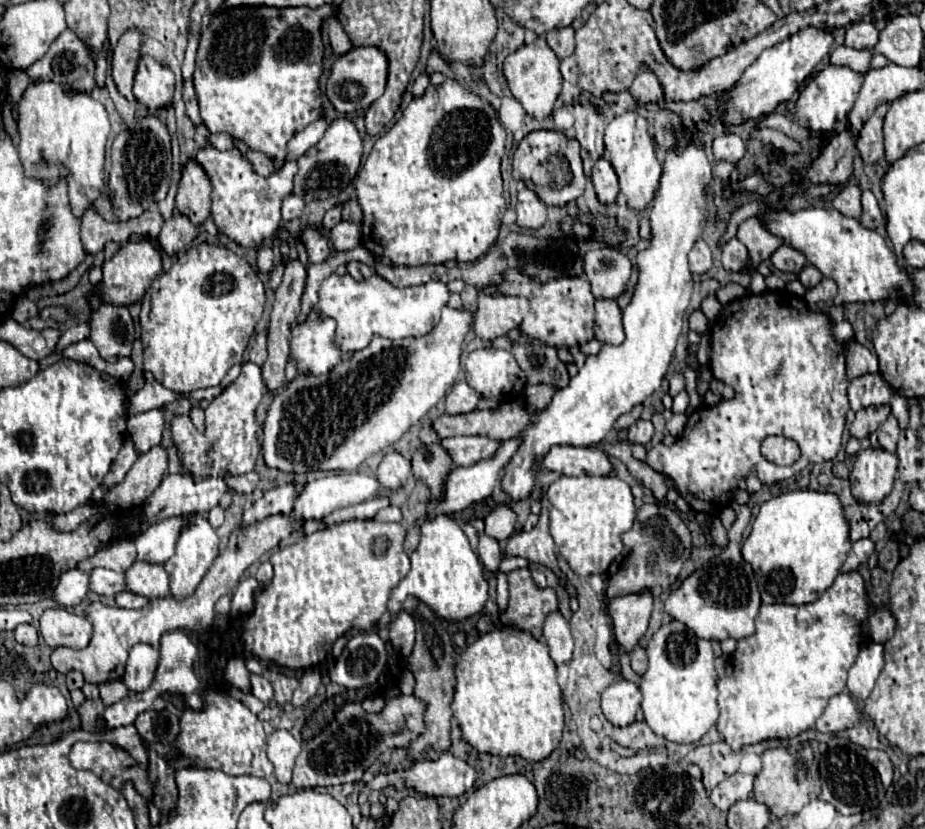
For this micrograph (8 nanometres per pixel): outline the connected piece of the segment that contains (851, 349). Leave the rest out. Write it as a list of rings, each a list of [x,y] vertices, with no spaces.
[[[852,342],[846,346],[846,374],[848,378],[858,378],[868,372],[878,372],[878,360],[872,350]]]

